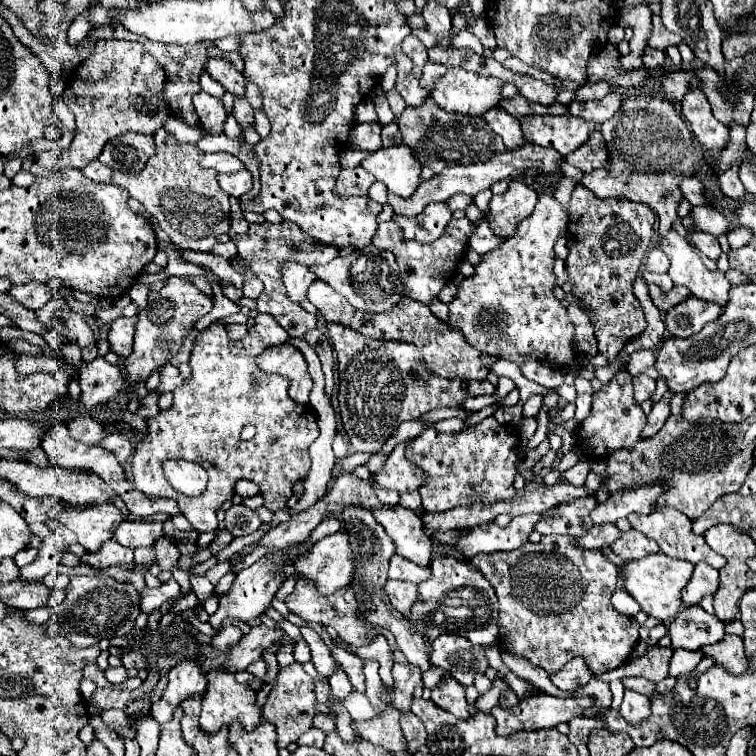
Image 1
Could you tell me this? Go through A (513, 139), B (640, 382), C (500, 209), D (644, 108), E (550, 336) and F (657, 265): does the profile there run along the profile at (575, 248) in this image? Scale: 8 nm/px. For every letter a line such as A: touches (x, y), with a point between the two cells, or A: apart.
A: apart
B: apart
C: apart
D: touches (619, 198)
E: touches (567, 221)
F: touches (645, 255)

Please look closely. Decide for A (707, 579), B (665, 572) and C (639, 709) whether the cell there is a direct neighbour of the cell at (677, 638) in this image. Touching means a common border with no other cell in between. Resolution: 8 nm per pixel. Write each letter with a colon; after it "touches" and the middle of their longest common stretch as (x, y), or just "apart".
A: touches (690, 605)
B: touches (674, 616)
C: apart

